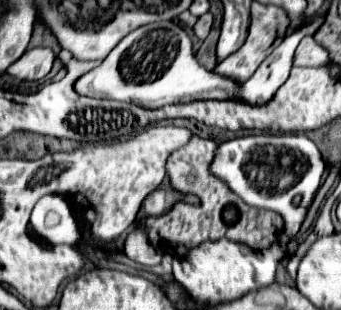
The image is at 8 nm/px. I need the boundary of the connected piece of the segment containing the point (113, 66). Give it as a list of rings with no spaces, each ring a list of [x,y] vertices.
[[[316,17],[314,21],[294,29],[272,51],[272,55],[262,61],[262,65],[248,81],[232,83],[232,79],[212,73],[196,61],[192,53],[192,41],[180,25],[176,25],[174,21],[158,21],[154,25],[144,25],[142,29],[136,29],[136,33],[126,35],[118,43],[118,47],[102,61],[102,65],[82,75],[74,87],[78,89],[78,93],[86,97],[126,101],[144,109],[160,109],[162,105],[210,101],[210,99],[244,101],[248,105],[266,105],[268,101],[272,101],[276,91],[288,79],[292,69],[292,57],[298,43],[306,35],[314,35],[322,23],[324,23],[324,17]]]

